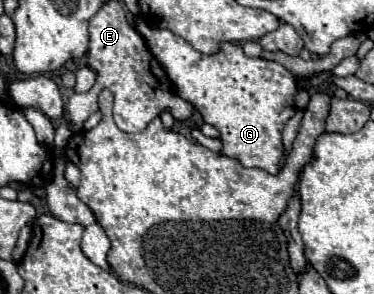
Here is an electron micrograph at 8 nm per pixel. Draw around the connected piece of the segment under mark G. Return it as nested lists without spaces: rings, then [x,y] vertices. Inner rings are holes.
[[[139,19],[137,31],[145,39],[153,57],[169,75],[175,93],[181,99],[189,101],[201,113],[205,123],[211,123],[219,129],[223,141],[221,153],[239,159],[243,167],[259,167],[263,171],[277,173],[285,153],[281,131],[283,125],[295,115],[295,93],[297,93],[295,77],[275,61],[247,57],[241,45],[237,43],[221,43],[217,55],[201,55],[199,51],[193,51],[193,47],[189,47],[189,43],[185,43],[185,39],[181,39],[179,35],[173,35],[169,29],[151,29],[147,23],[143,23],[143,19]]]

